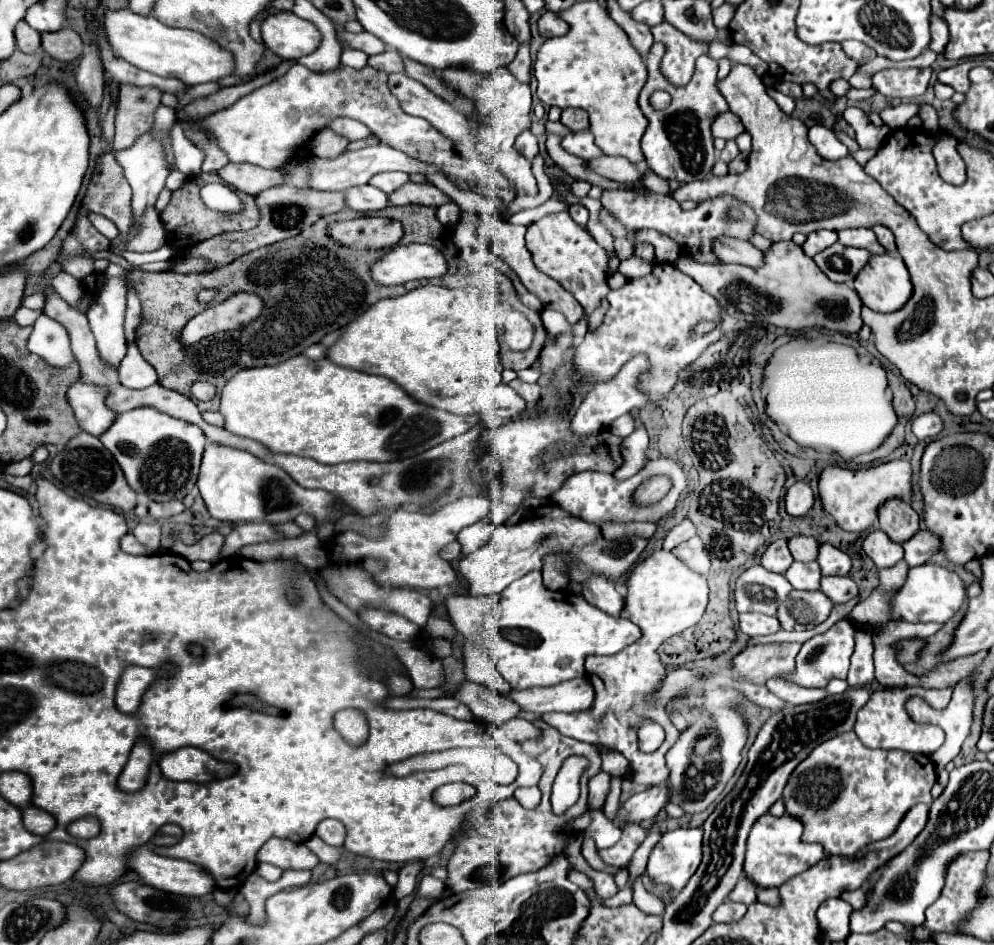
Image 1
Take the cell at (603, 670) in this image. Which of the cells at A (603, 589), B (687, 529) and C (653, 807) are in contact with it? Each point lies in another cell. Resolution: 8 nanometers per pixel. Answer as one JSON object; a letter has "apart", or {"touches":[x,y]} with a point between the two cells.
{"A":{"touches":[623,605]},"B":{"touches":[664,549]},"C":{"touches":[653,784]}}

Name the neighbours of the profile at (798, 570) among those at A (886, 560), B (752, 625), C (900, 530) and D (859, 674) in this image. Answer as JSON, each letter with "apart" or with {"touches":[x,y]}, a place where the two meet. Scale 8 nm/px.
{"A":"apart","B":"apart","C":"apart","D":"apart"}

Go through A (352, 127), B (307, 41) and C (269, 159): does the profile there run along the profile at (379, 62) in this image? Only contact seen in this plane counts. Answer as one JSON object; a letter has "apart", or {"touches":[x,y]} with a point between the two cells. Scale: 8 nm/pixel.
{"A":"apart","B":"apart","C":{"touches":[378,69]}}

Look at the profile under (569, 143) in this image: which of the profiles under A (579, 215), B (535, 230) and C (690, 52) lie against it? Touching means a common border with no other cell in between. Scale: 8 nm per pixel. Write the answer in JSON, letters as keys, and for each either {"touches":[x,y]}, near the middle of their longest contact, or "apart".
{"A":"apart","B":"apart","C":"apart"}

